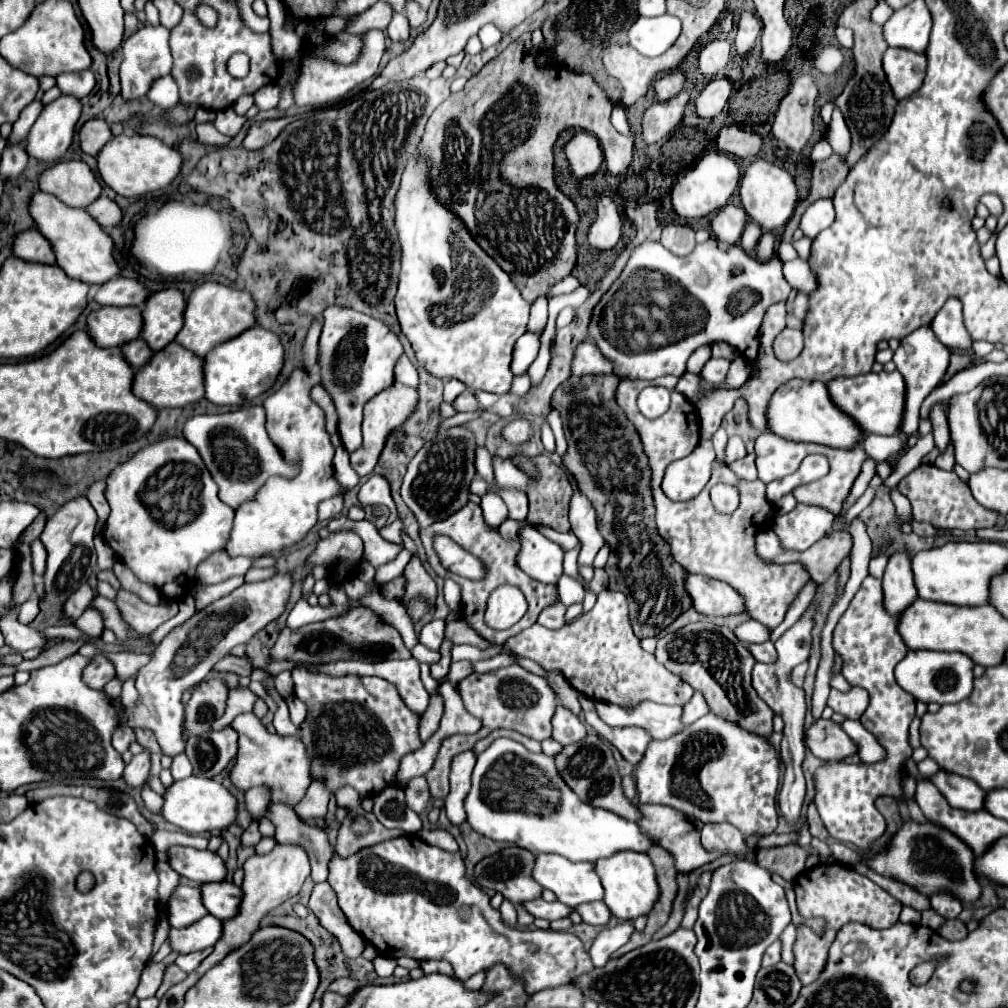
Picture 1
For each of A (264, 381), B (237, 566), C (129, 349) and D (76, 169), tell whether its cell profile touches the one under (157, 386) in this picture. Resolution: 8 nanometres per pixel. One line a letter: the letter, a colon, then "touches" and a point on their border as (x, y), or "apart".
A: touches (202, 379)
B: apart
C: touches (147, 362)
D: apart

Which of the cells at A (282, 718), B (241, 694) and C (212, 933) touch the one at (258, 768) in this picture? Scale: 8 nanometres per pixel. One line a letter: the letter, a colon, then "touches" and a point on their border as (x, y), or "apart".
A: touches (287, 734)
B: touches (239, 714)
C: apart

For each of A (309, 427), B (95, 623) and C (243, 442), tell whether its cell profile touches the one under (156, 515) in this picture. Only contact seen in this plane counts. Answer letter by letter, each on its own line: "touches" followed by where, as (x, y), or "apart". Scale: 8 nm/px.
A: touches (229, 530)
B: apart
C: touches (209, 473)

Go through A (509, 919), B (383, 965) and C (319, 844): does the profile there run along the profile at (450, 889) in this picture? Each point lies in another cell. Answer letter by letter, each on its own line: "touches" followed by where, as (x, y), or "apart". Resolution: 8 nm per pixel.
A: touches (503, 922)
B: touches (386, 956)
C: touches (328, 867)

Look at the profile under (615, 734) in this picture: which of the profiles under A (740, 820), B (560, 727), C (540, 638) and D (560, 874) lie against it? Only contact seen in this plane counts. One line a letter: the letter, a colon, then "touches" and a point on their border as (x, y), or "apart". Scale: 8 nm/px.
A: touches (644, 753)
B: touches (584, 721)
C: touches (586, 697)
D: apart

